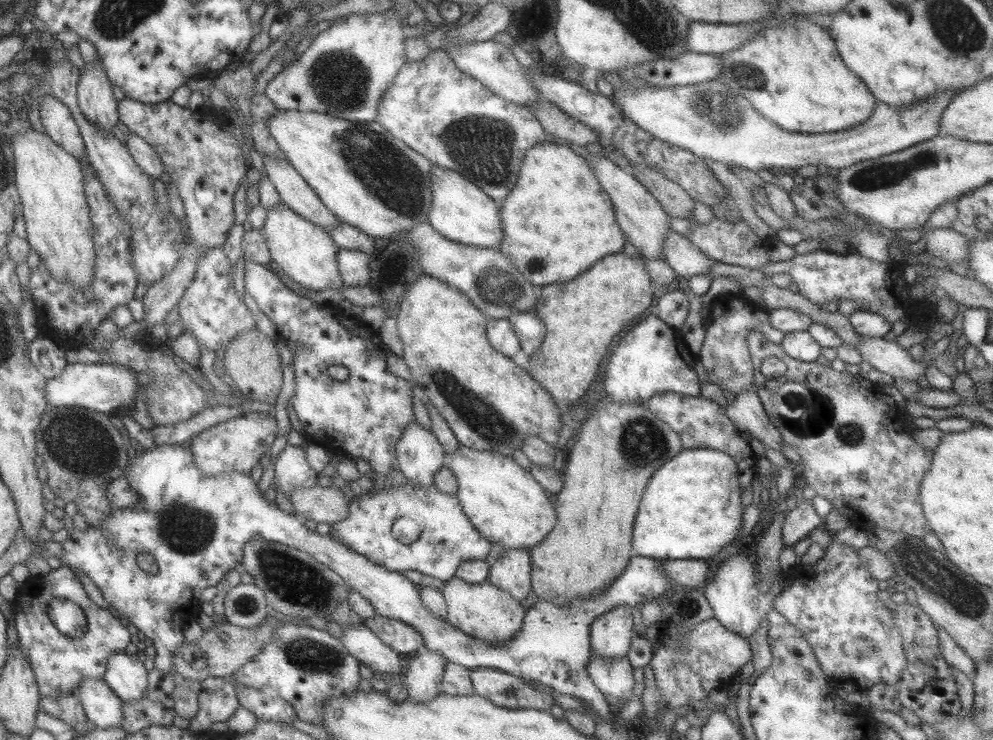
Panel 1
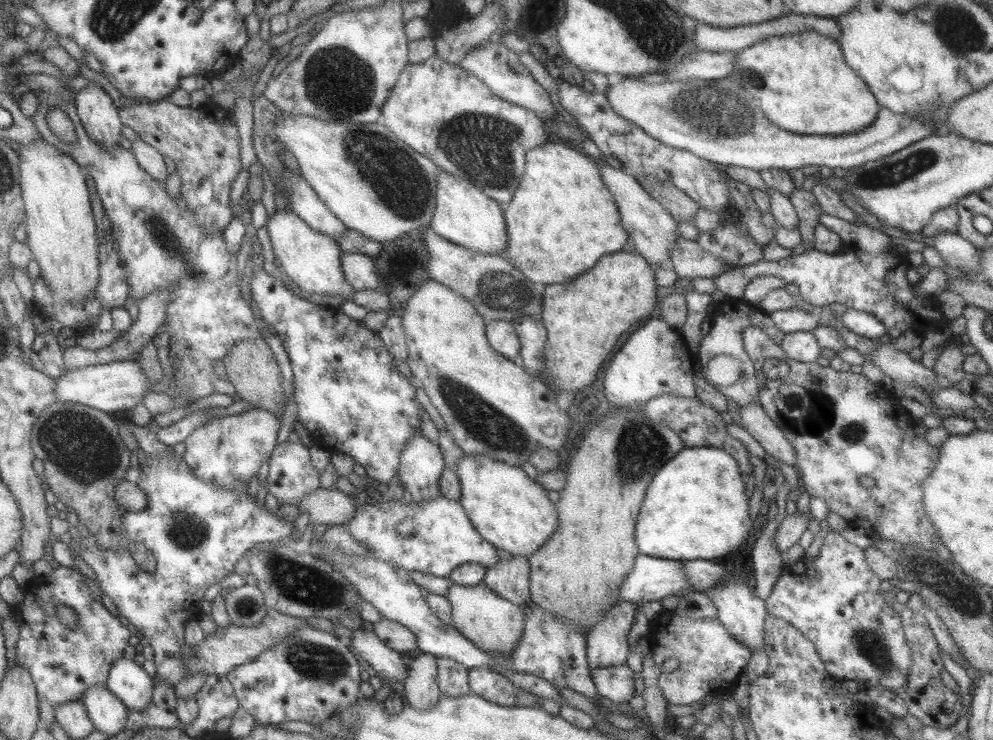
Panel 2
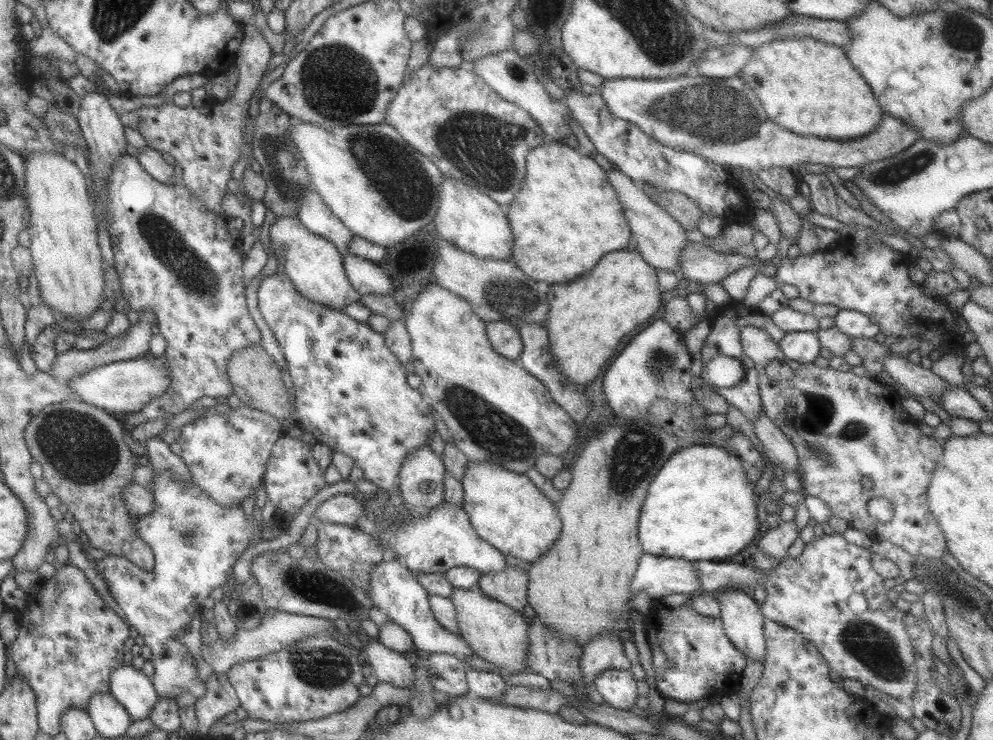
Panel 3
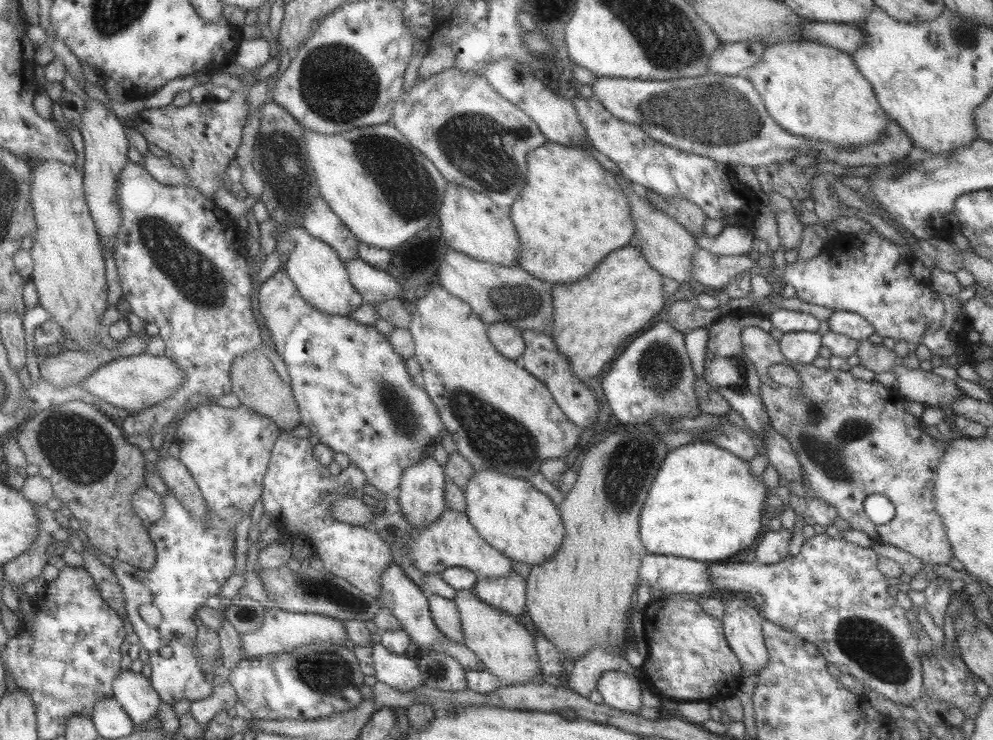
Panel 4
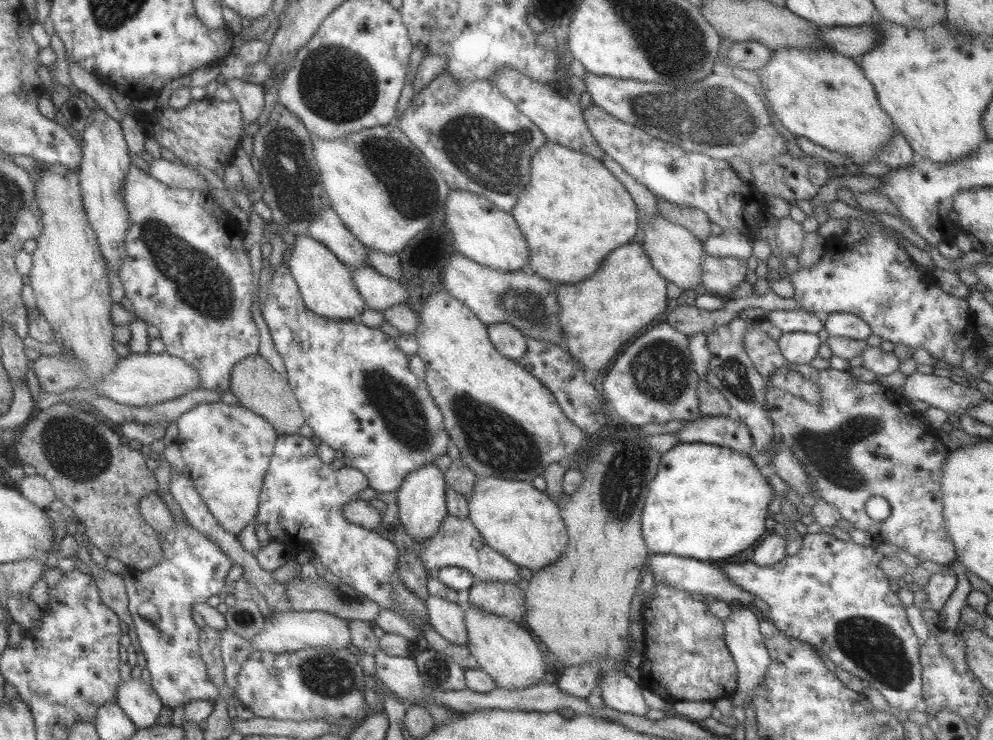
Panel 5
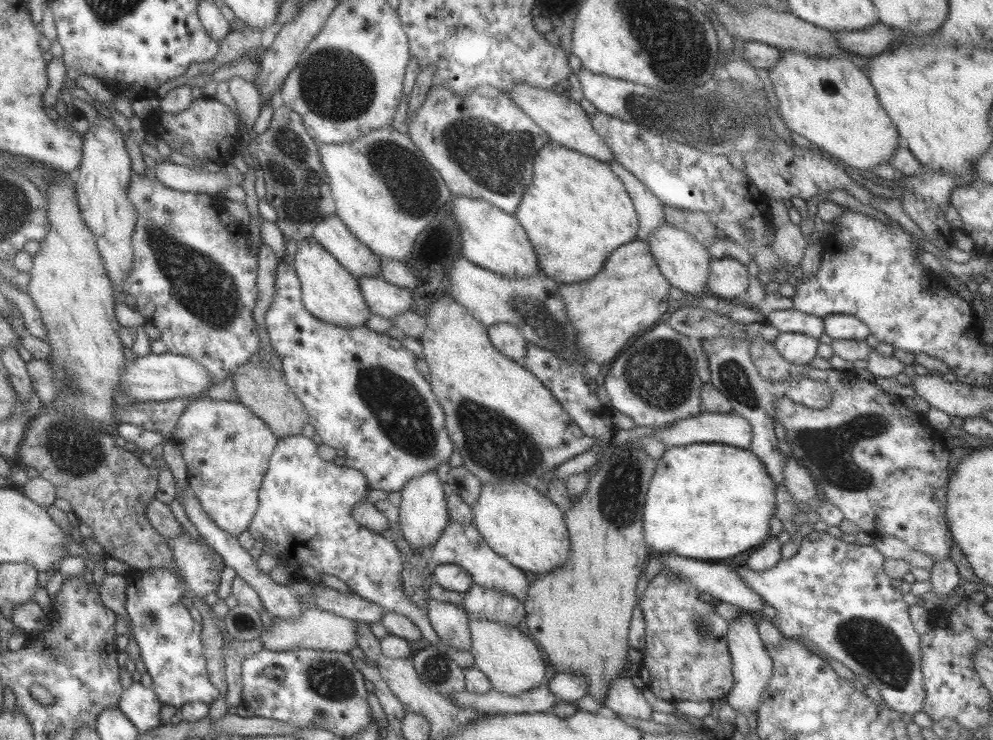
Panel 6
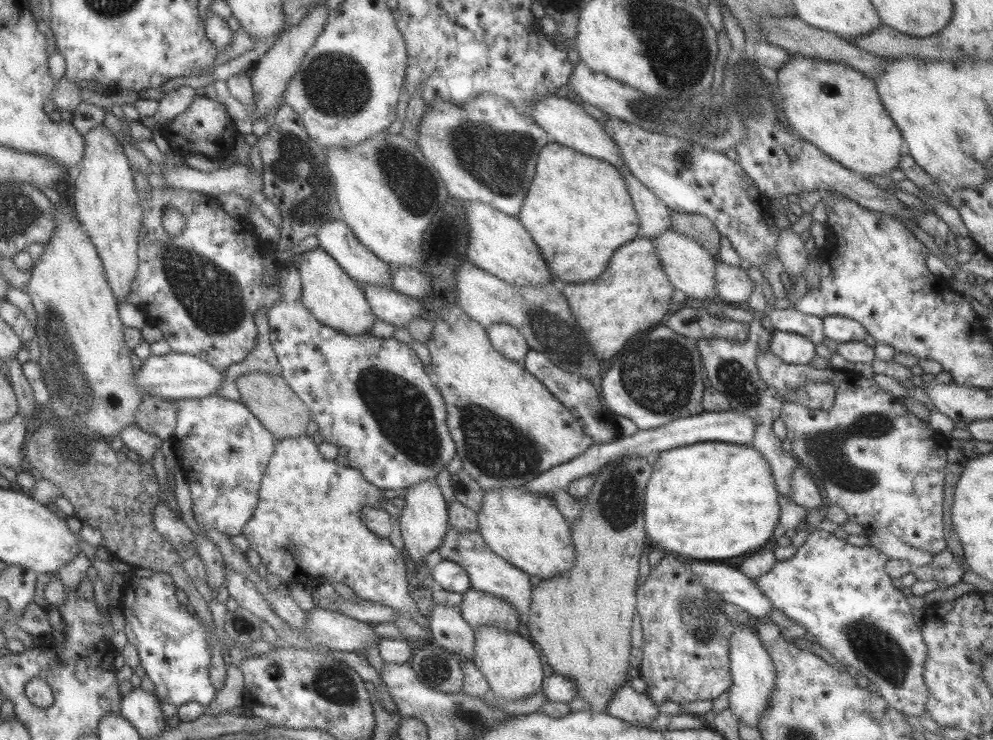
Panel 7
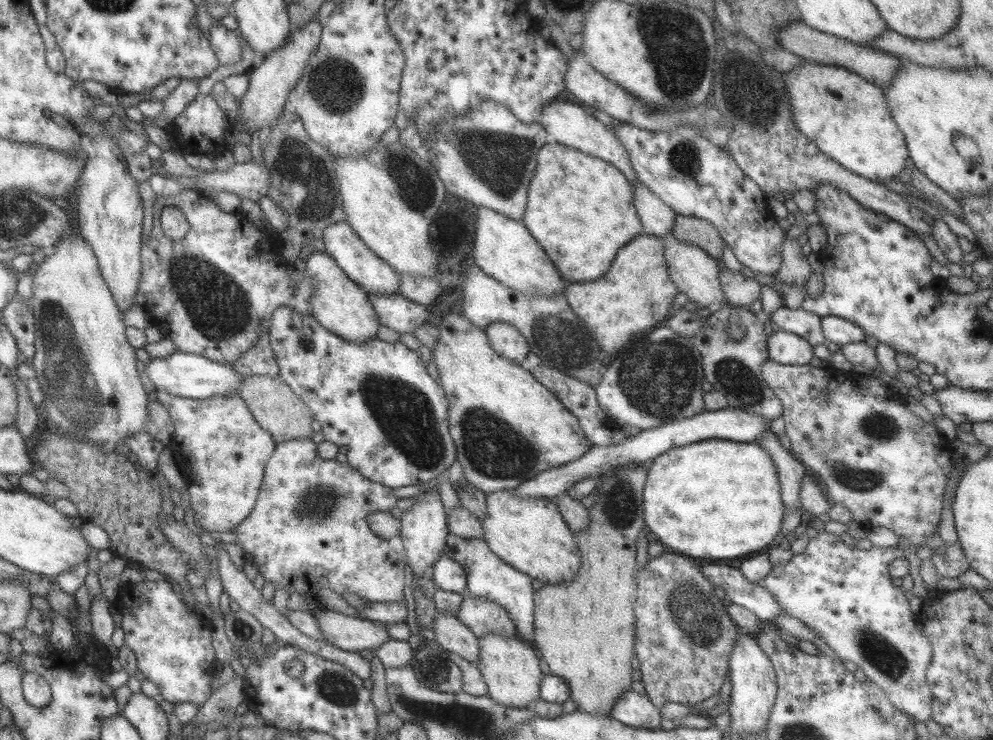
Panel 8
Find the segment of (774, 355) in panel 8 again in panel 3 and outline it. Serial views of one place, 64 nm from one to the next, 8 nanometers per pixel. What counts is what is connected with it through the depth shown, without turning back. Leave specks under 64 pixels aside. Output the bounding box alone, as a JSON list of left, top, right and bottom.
[778,331,821,363]

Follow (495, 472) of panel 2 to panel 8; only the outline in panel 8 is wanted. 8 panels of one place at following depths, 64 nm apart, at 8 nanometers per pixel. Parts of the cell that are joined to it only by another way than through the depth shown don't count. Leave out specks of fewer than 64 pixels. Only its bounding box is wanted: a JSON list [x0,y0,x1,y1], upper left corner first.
[480,489,581,585]

